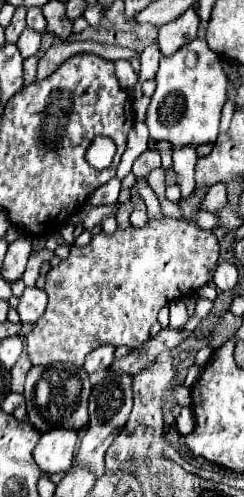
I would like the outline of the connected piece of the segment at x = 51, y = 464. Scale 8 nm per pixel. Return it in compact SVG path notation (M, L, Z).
M57 429L41 435L37 447L33 449L33 459L41 471L47 473L65 473L75 457L77 431Z

